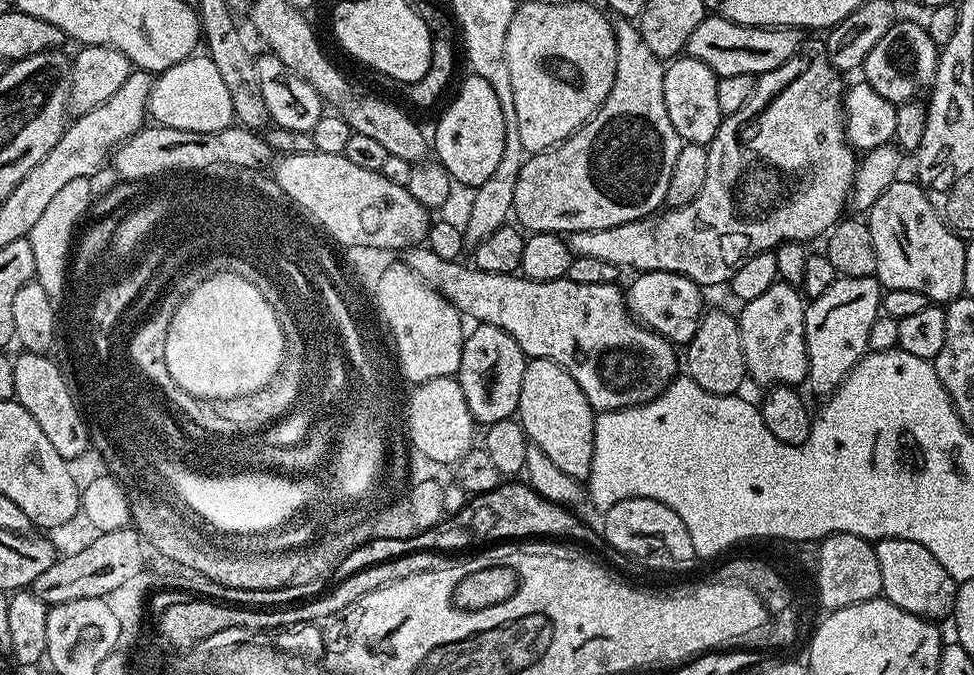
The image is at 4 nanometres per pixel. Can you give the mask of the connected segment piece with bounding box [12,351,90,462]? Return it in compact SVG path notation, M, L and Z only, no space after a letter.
M21 351L13 359L14 366L14 399L20 403L28 413L42 426L42 434L50 438L54 450L62 454L66 461L75 461L75 456L80 456L90 448L89 430L76 407L76 399L67 381L64 380L59 366L51 355L38 352Z

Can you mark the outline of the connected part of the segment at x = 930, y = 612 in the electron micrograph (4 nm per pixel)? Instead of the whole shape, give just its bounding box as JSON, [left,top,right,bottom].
[874,540,957,622]

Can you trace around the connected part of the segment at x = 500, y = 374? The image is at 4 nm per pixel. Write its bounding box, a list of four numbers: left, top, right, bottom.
[458,323,526,426]

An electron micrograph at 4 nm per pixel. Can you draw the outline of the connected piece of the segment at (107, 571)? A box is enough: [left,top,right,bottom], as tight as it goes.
[30,527,146,606]

